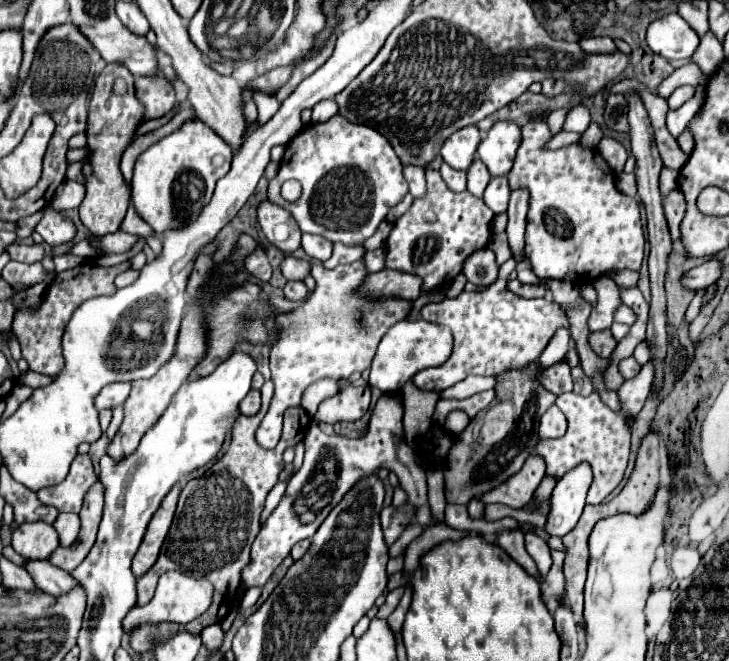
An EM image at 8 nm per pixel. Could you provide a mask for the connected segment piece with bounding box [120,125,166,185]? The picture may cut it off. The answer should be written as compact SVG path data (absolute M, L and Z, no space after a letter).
M162 125L162 127L154 129L154 131L150 131L150 133L146 133L146 135L138 137L138 139L124 151L122 161L120 161L120 171L122 171L122 177L124 177L126 185L132 183L130 179L132 179L132 167L134 167L136 157L138 157L144 149L148 149L156 139L160 139L160 137L164 137L164 135L166 135L166 131L164 131L164 125Z

